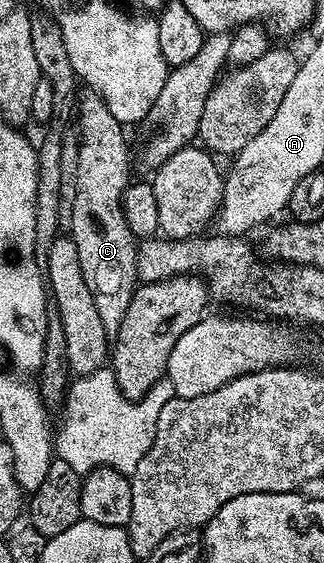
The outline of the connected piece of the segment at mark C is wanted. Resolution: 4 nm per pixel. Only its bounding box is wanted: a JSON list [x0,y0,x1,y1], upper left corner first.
[67,91,139,334]

